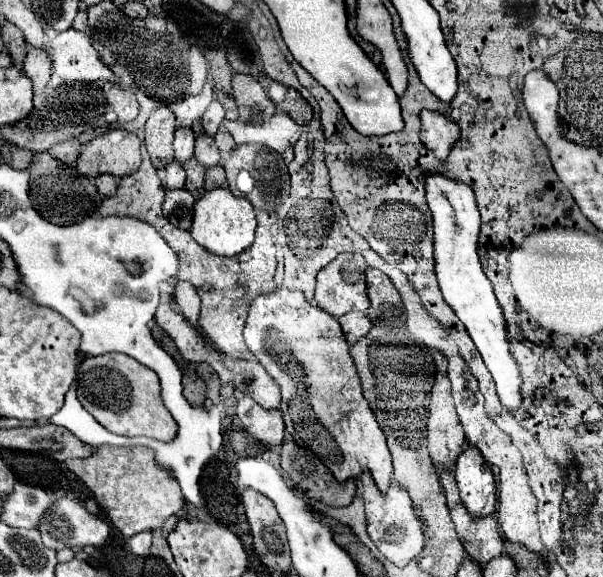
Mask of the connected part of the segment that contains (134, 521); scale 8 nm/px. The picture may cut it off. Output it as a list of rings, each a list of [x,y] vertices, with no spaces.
[[[101,445],[93,455],[69,459],[65,465],[83,483],[87,483],[101,509],[123,533],[123,537],[133,537],[141,531],[163,529],[169,517],[179,517],[185,511],[185,497],[179,483],[157,465],[155,453],[151,453],[149,447]]]

